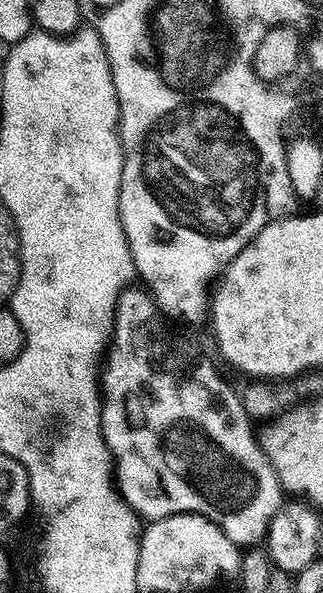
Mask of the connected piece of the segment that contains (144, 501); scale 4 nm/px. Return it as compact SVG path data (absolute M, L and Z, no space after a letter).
M128 286L122 291L121 294L118 295L118 305L116 306L116 310L114 311L114 330L110 338L110 342L108 345L108 351L104 356L104 363L100 368L100 395L102 397L102 433L104 434L104 438L106 439L106 445L108 446L108 450L114 455L114 479L116 481L116 487L119 492L122 493L122 499L126 501L126 505L132 509L133 512L137 514L143 521L153 522L159 520L160 518L168 518L169 516L175 516L176 514L200 514L204 518L208 518L212 522L216 522L216 526L220 526L220 530L224 530L224 534L228 534L228 538L232 538L232 542L239 546L254 546L259 542L265 541L266 532L270 528L270 523L272 522L272 518L276 514L276 510L281 504L284 503L284 489L282 483L278 480L278 475L276 474L276 470L273 465L270 464L268 458L264 454L264 450L262 449L262 445L259 444L258 438L256 435L255 425L252 423L250 416L244 410L244 406L242 405L241 395L236 391L234 392L234 388L229 384L228 381L225 380L224 377L221 376L220 373L214 369L214 364L209 360L208 357L205 356L204 353L201 352L200 349L197 348L196 345L193 344L192 341L189 340L186 336L181 336L178 332L173 332L170 329L171 321L167 319L164 315L161 308L159 308L157 301L154 300L154 297L150 294L149 291L145 287L137 286L138 288L134 288L135 286Z

